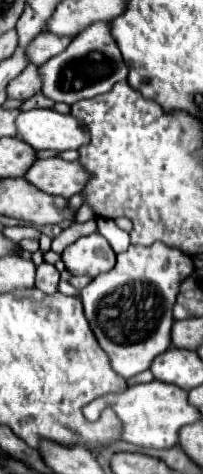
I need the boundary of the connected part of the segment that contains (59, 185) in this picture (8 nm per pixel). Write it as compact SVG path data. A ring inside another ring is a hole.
M60 158L36 160L24 178L38 190L62 198L78 194L88 182L88 174L78 162L66 162Z

